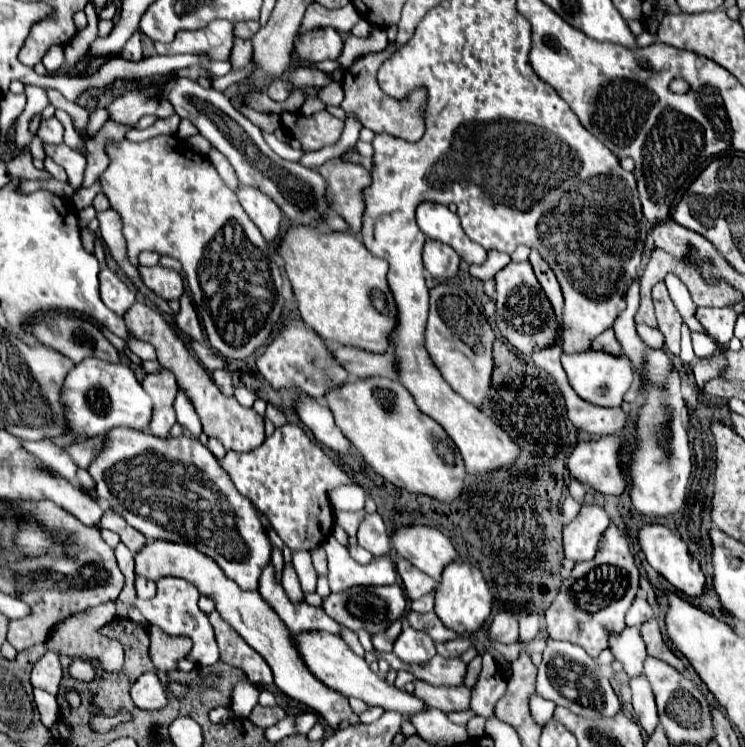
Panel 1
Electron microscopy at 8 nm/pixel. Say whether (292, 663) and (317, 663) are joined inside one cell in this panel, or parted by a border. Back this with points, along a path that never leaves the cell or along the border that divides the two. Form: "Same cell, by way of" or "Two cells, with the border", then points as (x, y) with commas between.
Two cells, with the border (294, 644), (297, 648), (297, 653), (307, 666), (307, 671), (310, 671), (311, 675), (314, 675), (315, 679), (318, 679), (319, 683), (321, 683)

